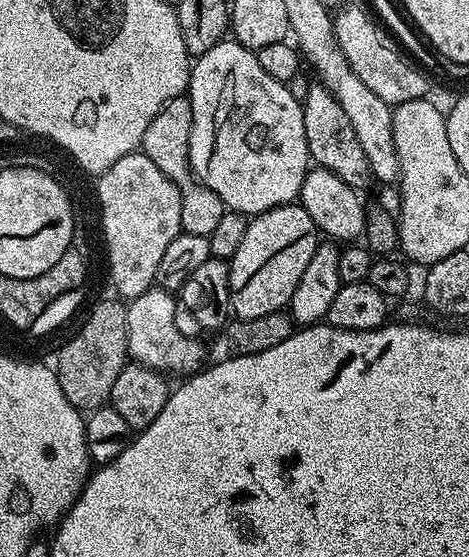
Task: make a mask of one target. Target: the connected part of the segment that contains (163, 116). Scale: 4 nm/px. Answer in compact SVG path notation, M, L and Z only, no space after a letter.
M186 95L173 98L155 115L153 122L149 122L149 130L145 130L141 151L144 156L149 158L149 162L154 162L157 165L157 170L161 170L161 174L168 176L177 185L179 193L183 195L183 201L181 202L181 226L183 231L189 234L201 234L208 237L213 234L213 229L220 224L225 209L221 198L217 198L217 194L213 194L213 190L209 190L209 186L205 186L193 174L191 163L189 162L189 134L192 130L193 106L190 99Z

